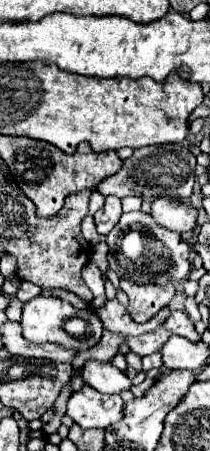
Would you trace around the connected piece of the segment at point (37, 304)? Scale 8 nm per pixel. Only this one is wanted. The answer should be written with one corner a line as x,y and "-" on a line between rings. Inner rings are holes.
34,297
32,301
24,303
24,315
22,315
22,329
24,329
24,337
32,343
56,343
64,349
74,349
74,351
82,351
82,349
90,349
94,345
98,345
98,339
100,339
100,329
102,329
102,323
98,319
98,315
94,313
88,313
88,311
80,311
80,309
74,309
70,303
58,299
58,297
-
72,317
80,317
84,321
90,323
92,327
92,333
86,333
84,339
80,337
72,337
66,333
64,329
64,323

